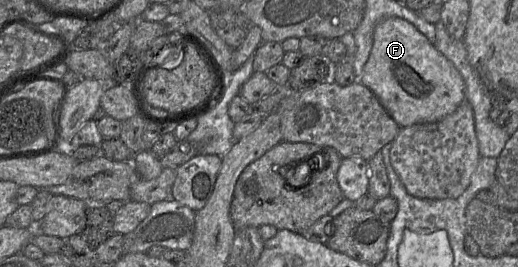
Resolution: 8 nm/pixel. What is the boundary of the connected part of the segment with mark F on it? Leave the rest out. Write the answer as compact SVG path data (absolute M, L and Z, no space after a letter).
M397 17L386 18L376 26L373 46L359 82L372 91L400 128L437 122L453 113L465 100L465 83L453 63L414 25Z

